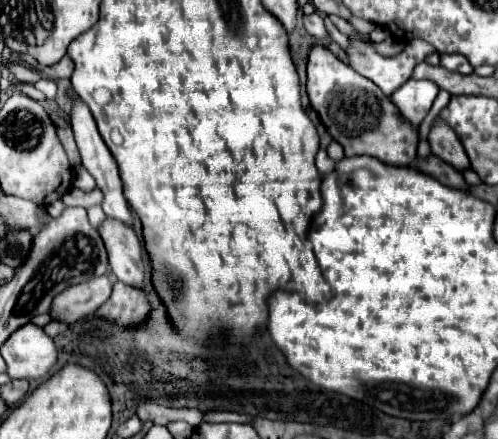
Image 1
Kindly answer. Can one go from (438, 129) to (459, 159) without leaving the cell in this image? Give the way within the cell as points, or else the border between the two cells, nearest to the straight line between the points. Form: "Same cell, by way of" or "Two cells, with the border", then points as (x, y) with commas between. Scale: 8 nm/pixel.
Same cell, by way of (453, 143)

